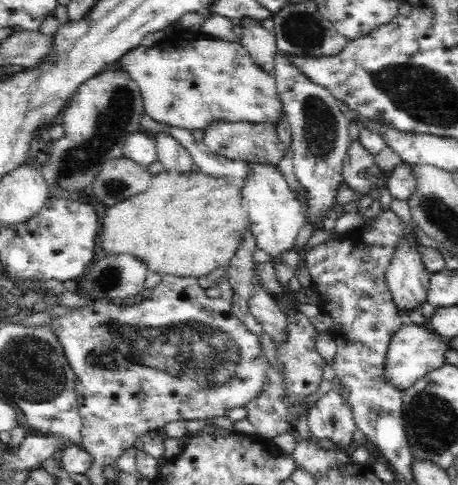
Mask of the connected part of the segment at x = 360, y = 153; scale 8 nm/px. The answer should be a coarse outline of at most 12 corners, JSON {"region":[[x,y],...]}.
{"region":[[350,141],[342,180],[357,196],[369,196],[386,172]]}

